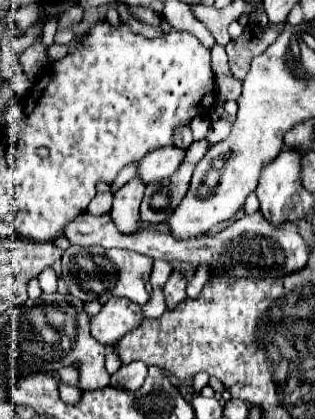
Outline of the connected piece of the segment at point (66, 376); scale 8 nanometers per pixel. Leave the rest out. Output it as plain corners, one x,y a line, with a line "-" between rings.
73,366
59,368
59,378
61,378
61,382
65,382
65,384
77,386
77,380
79,380
79,368
73,368

